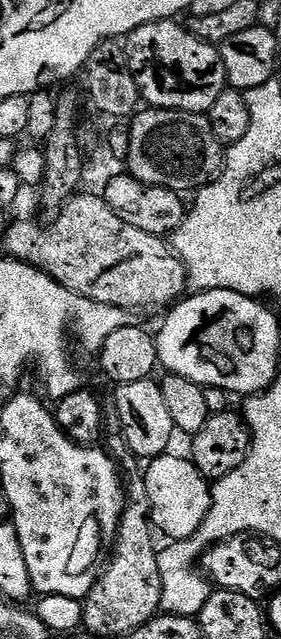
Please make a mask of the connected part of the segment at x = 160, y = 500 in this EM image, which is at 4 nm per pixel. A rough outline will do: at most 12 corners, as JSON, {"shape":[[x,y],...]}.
{"shape":[[188,456],[145,469],[152,526],[168,540],[196,533],[210,482]]}

